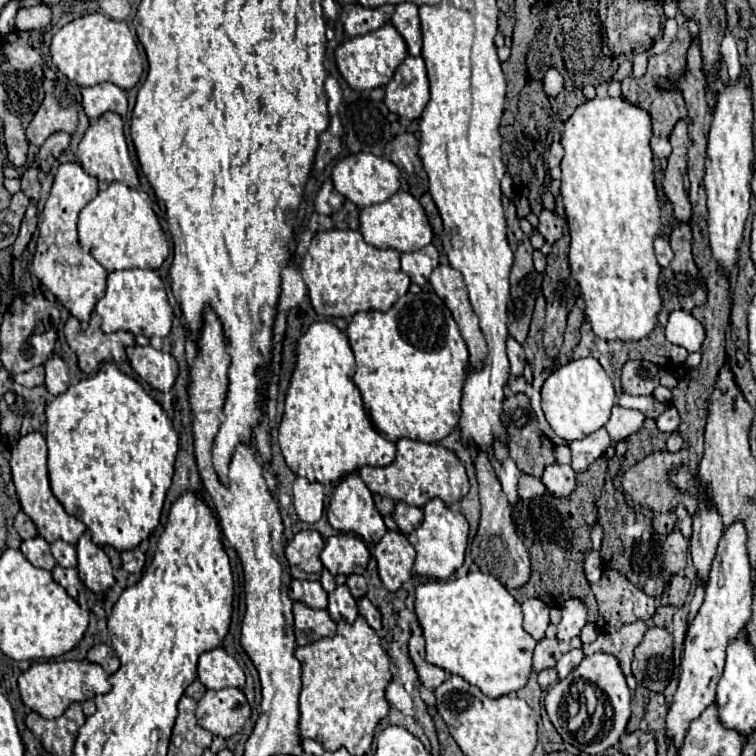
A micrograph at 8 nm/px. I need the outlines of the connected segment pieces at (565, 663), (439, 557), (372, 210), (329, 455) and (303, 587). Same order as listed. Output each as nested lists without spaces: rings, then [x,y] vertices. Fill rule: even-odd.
[[[573,649],[573,651],[565,653],[565,655],[557,661],[557,667],[555,667],[559,679],[565,679],[573,669],[579,667],[581,661],[583,661],[583,653],[581,653],[581,649]]]
[[[439,497],[429,499],[427,505],[423,507],[423,513],[425,513],[423,523],[411,535],[407,535],[409,543],[417,551],[413,573],[435,579],[449,579],[463,565],[463,557],[469,541],[469,523],[461,511],[453,511]]]
[[[397,191],[383,203],[359,209],[359,231],[369,245],[379,249],[397,249],[399,253],[423,249],[433,241],[433,229],[421,203],[405,191]]]
[[[331,321],[311,323],[309,329],[299,337],[295,347],[295,369],[289,381],[287,397],[285,397],[285,413],[279,425],[279,445],[289,469],[297,477],[307,477],[309,481],[333,483],[339,477],[359,471],[363,465],[385,467],[395,459],[395,443],[387,441],[371,423],[359,389],[353,383],[355,361],[349,339],[343,331],[339,331]]]
[[[293,579],[289,585],[289,597],[293,601],[305,603],[311,609],[327,609],[327,593],[319,581],[299,581]]]

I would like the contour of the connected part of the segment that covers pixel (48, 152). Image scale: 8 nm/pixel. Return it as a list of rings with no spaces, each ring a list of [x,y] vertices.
[[[53,133],[39,149],[39,159],[41,159],[41,169],[49,169],[51,163],[69,147],[69,141],[71,141],[71,135],[69,133]]]

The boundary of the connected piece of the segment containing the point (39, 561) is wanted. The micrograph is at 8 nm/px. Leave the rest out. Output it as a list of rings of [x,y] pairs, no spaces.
[[[33,537],[33,539],[23,541],[21,543],[21,553],[29,559],[29,563],[33,567],[47,569],[47,571],[51,571],[55,567],[53,555],[49,551],[49,543],[43,537]]]

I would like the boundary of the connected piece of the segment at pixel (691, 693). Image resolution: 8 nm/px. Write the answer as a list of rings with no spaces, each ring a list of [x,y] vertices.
[[[733,523],[729,529],[725,529],[719,541],[717,555],[709,573],[709,583],[705,589],[705,601],[697,617],[689,625],[685,637],[679,687],[667,715],[667,739],[675,745],[677,751],[681,749],[683,739],[689,731],[689,723],[695,721],[715,701],[715,687],[723,675],[727,645],[729,641],[741,635],[745,623],[749,621],[751,597],[753,597],[753,587],[751,587],[751,567],[745,547],[745,529],[741,523]]]

